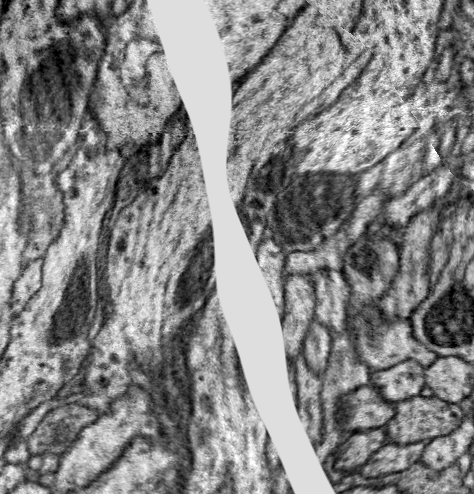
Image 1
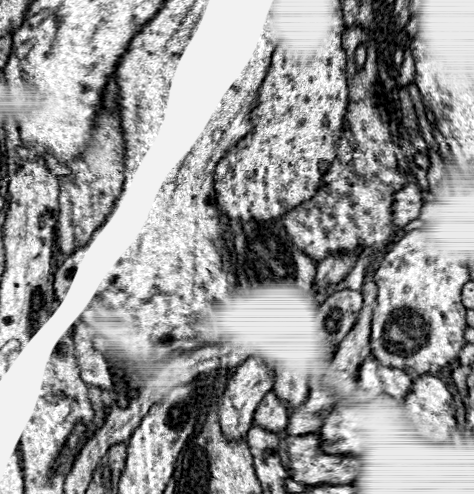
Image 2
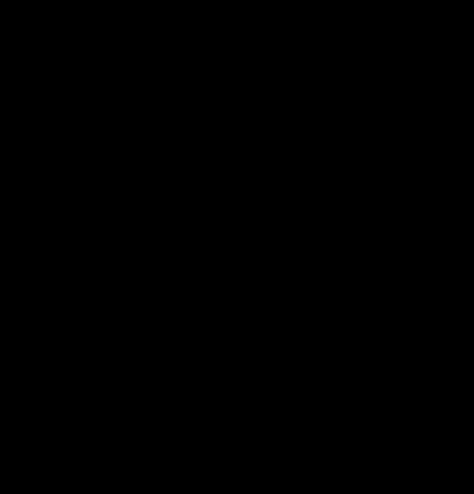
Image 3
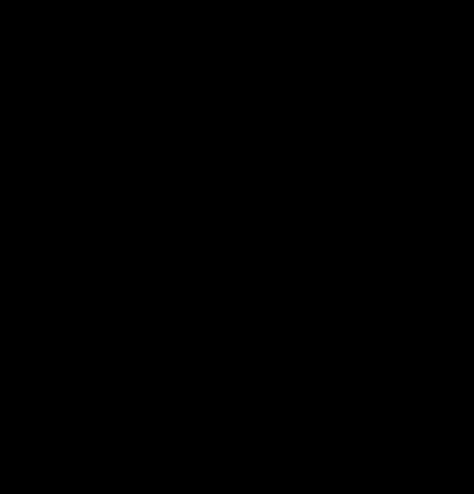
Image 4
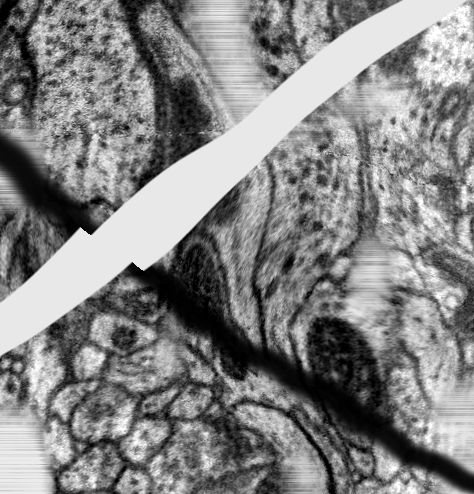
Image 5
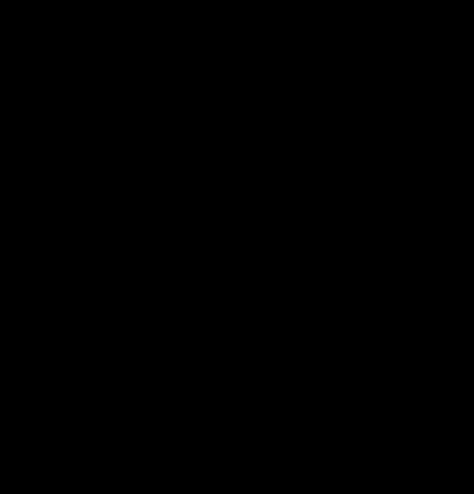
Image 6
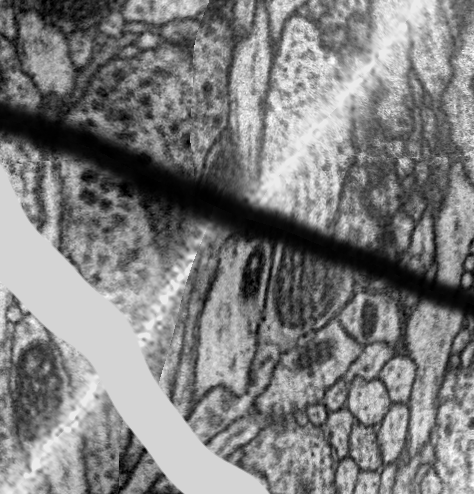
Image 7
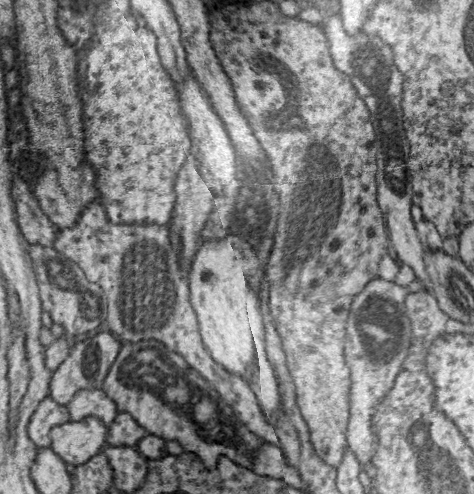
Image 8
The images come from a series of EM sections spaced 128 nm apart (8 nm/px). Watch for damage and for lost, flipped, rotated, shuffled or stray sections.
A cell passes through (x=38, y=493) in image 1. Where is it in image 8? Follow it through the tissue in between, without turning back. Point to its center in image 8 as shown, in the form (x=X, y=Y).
(x=378, y=333)

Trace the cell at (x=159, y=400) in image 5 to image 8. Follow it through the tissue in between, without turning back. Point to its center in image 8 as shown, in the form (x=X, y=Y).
(x=124, y=433)

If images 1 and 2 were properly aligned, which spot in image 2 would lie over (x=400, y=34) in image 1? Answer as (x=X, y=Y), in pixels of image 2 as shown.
(x=318, y=73)

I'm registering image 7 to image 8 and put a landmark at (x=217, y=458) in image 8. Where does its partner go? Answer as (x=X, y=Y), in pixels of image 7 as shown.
(x=266, y=445)

